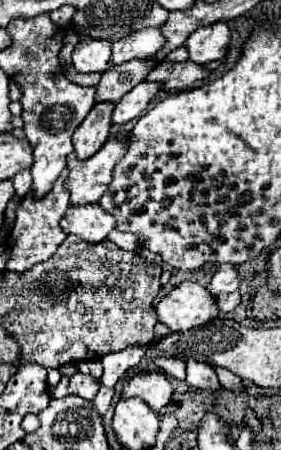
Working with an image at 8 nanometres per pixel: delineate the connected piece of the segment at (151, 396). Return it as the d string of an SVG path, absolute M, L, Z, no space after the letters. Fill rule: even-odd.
M137 373L123 387L123 397L141 397L153 411L161 411L169 405L173 385L165 373Z

